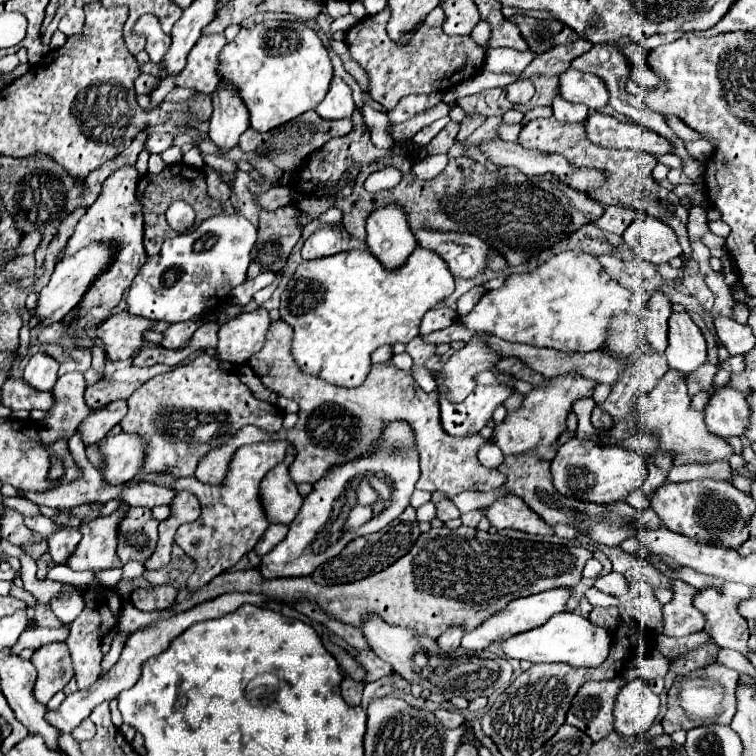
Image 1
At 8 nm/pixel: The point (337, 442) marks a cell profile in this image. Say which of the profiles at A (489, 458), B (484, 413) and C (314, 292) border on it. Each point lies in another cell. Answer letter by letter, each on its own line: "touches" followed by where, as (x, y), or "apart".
A: touches (480, 461)
B: touches (442, 425)
C: touches (316, 375)

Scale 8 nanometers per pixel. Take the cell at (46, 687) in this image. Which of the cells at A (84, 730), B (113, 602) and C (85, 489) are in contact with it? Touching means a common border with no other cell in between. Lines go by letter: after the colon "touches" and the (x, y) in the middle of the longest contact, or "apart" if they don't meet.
A: apart
B: touches (71, 658)
C: apart

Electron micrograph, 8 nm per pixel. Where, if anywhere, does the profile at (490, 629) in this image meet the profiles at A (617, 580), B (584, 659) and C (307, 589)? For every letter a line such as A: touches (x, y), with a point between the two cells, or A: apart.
A: apart
B: touches (533, 628)
C: touches (516, 599)

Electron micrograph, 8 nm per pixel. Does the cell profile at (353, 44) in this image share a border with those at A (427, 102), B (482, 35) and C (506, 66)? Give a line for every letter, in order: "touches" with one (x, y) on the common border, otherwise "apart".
A: touches (415, 94)
B: touches (476, 43)
C: touches (484, 58)

